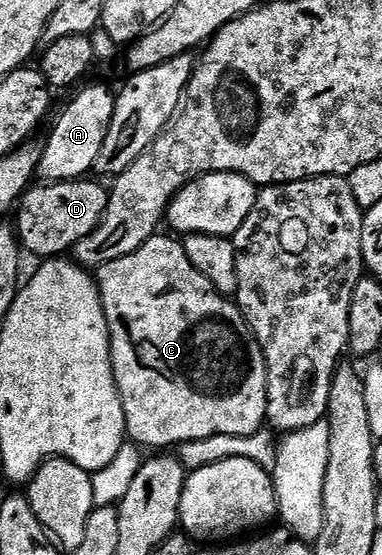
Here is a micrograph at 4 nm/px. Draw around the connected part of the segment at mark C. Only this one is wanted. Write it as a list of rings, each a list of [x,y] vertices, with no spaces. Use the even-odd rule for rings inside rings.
[[[158,233],[142,247],[135,249],[135,253],[131,253],[127,257],[119,257],[119,261],[111,261],[107,265],[96,268],[95,271],[97,287],[101,291],[103,313],[107,317],[109,352],[113,362],[113,376],[117,382],[125,414],[125,430],[128,438],[134,444],[145,449],[148,447],[173,449],[182,443],[215,437],[217,434],[247,437],[262,430],[267,423],[265,418],[267,413],[267,361],[263,357],[263,349],[259,345],[255,333],[247,325],[236,302],[228,295],[219,294],[215,285],[211,285],[211,281],[207,281],[207,277],[203,277],[203,273],[199,273],[199,269],[195,269],[195,265],[191,265],[185,252],[184,242],[178,241],[176,238],[173,239],[168,239],[164,233]]]

